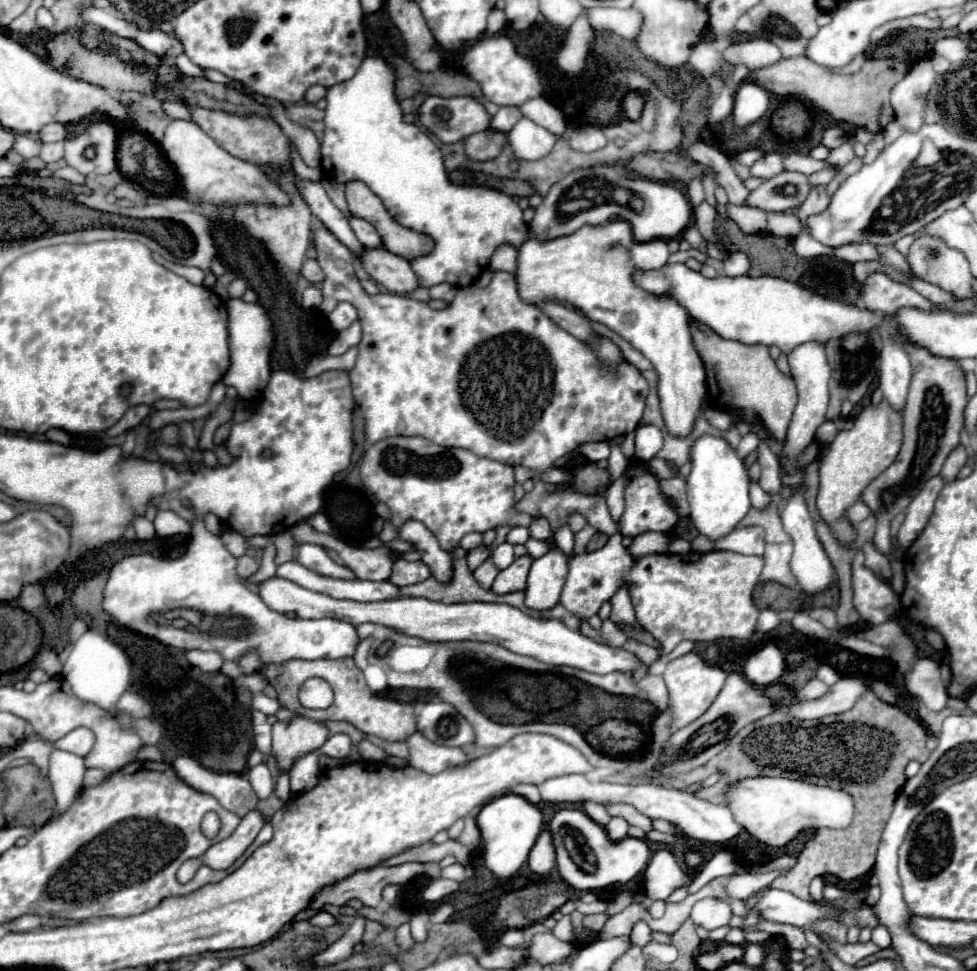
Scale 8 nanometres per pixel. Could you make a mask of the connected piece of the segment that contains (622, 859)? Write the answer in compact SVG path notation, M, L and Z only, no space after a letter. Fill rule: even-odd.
M559 810L553 816L553 846L561 878L577 890L597 890L609 884L625 884L635 878L649 862L646 840L627 837L621 842L611 842L605 828L591 820L583 810Z

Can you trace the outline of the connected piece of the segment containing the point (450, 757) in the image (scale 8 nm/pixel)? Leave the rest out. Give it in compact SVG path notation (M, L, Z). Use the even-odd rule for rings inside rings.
M415 732L409 740L409 764L417 770L425 770L427 774L439 774L441 770L453 768L453 766L465 766L471 758L465 754L463 748L447 748L429 742L425 736Z

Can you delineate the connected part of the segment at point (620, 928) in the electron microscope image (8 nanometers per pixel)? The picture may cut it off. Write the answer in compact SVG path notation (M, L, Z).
M631 904L627 906L623 912L611 916L607 920L607 924L603 926L601 930L601 938L615 938L615 936L629 936L633 926L639 922L639 920L645 920L645 918L651 918L647 908L643 908L641 904Z

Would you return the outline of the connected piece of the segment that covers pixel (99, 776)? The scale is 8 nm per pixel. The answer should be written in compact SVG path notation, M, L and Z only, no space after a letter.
M87 770L87 772L85 772L83 786L85 786L85 788L89 788L89 786L95 786L95 784L103 782L105 778L107 778L107 772L103 772L103 770Z

